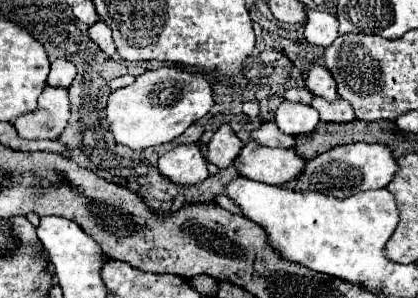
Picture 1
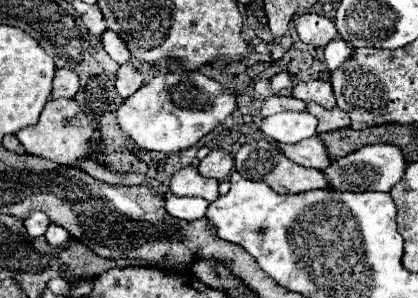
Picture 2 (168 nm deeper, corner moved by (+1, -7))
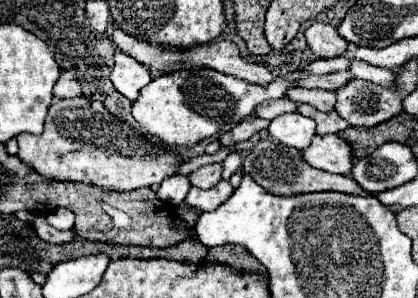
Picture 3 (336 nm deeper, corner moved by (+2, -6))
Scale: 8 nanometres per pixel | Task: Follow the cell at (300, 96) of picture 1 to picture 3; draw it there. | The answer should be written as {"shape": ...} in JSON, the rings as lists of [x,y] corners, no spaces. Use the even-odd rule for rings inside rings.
{"shape":[[[282,97],[282,99],[274,99],[274,101],[264,101],[264,103],[260,103],[260,107],[256,107],[254,113],[256,113],[258,117],[270,121],[270,119],[282,115],[282,113],[292,113],[292,111],[296,111],[296,103],[290,101],[288,97]]]}

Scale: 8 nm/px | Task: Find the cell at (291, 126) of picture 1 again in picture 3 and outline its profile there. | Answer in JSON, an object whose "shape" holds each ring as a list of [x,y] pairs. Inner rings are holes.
{"shape":[[[284,113],[270,121],[268,133],[282,145],[304,151],[316,135],[316,123],[300,113]]]}

